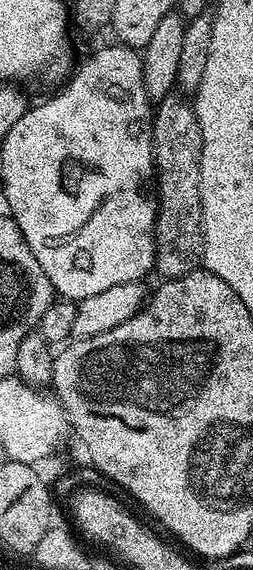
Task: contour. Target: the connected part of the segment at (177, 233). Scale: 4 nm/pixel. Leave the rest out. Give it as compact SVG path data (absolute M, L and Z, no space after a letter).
M181 93L164 95L153 112L153 166L157 200L153 237L157 254L155 271L165 279L180 279L188 271L198 270L201 263L199 165L202 149L203 133L199 129L197 111L192 102Z

